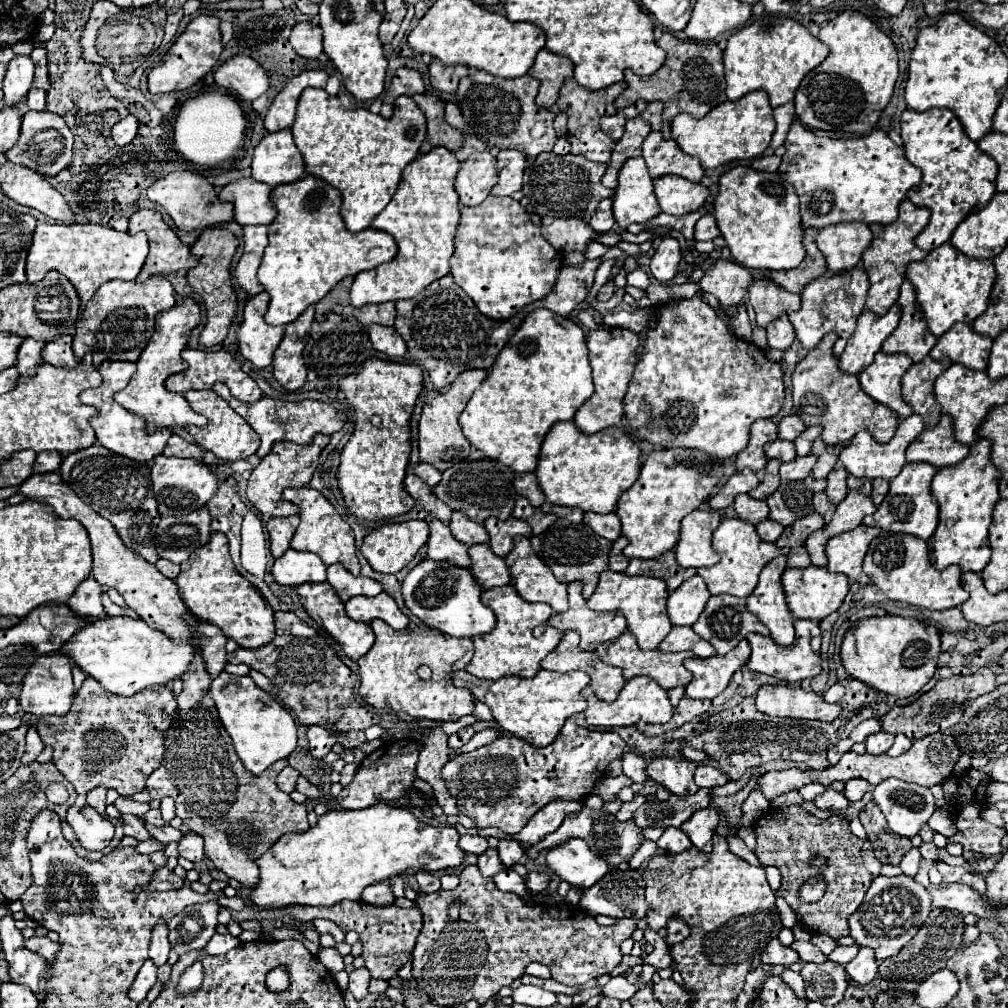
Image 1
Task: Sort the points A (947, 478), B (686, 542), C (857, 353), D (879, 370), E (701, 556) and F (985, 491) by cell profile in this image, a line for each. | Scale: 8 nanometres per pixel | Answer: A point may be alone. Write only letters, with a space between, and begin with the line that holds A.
A F
B E
C
D

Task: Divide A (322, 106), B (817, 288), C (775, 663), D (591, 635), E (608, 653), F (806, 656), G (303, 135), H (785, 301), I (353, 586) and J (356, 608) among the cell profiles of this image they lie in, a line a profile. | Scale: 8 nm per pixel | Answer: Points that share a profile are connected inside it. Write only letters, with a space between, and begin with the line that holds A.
A G
B
C F
D
E
H
I
J

